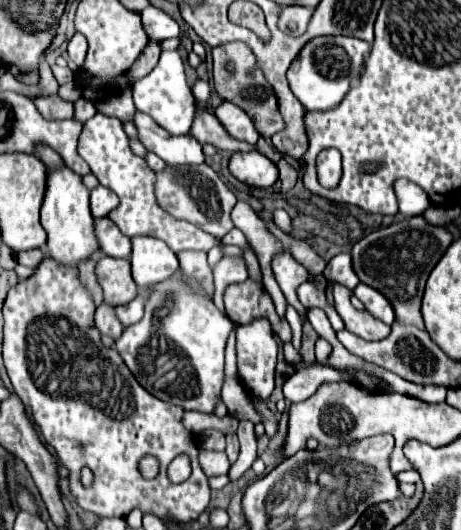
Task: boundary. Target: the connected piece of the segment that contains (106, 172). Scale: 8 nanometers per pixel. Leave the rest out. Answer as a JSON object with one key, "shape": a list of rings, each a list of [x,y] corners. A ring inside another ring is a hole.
{"shape":[[[100,112],[94,118],[90,118],[82,128],[80,142],[78,142],[78,154],[88,162],[92,174],[100,180],[100,184],[118,194],[120,204],[108,214],[108,218],[120,228],[122,234],[126,234],[130,238],[134,238],[134,236],[160,238],[176,254],[180,250],[204,250],[204,252],[208,252],[210,248],[218,246],[218,238],[210,236],[208,232],[200,230],[198,226],[194,226],[186,220],[174,218],[172,214],[164,212],[158,206],[158,200],[154,194],[156,174],[148,168],[144,158],[140,158],[132,152],[128,136],[126,136],[122,122],[118,118],[112,118],[112,116],[100,114]]]}

